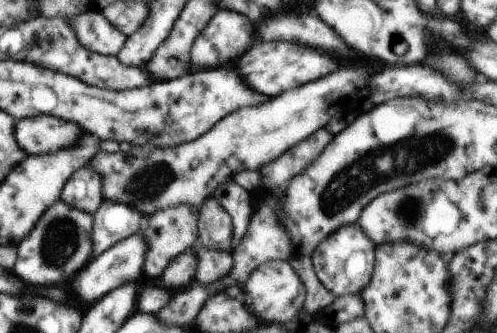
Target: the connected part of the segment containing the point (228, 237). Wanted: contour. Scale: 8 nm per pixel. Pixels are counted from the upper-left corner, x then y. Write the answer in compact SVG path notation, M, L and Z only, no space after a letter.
M213 198L199 209L199 243L209 250L229 251L233 241L233 223L229 213Z

